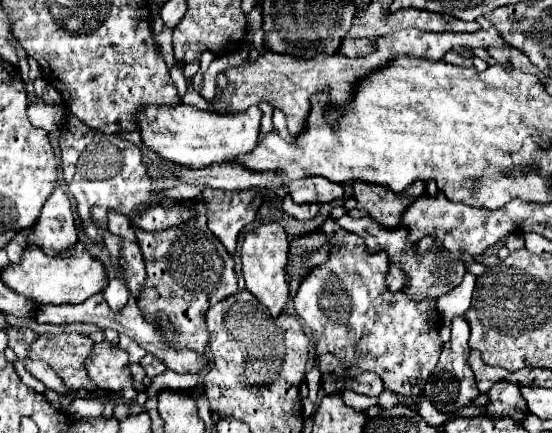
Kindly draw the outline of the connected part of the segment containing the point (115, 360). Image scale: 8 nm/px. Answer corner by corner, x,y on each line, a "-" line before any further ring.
100,342
94,346
94,358
88,360
88,376
96,382
98,390
106,390
134,402
138,390
134,388
128,366
130,360
124,350
118,350
118,346
110,346
108,342

